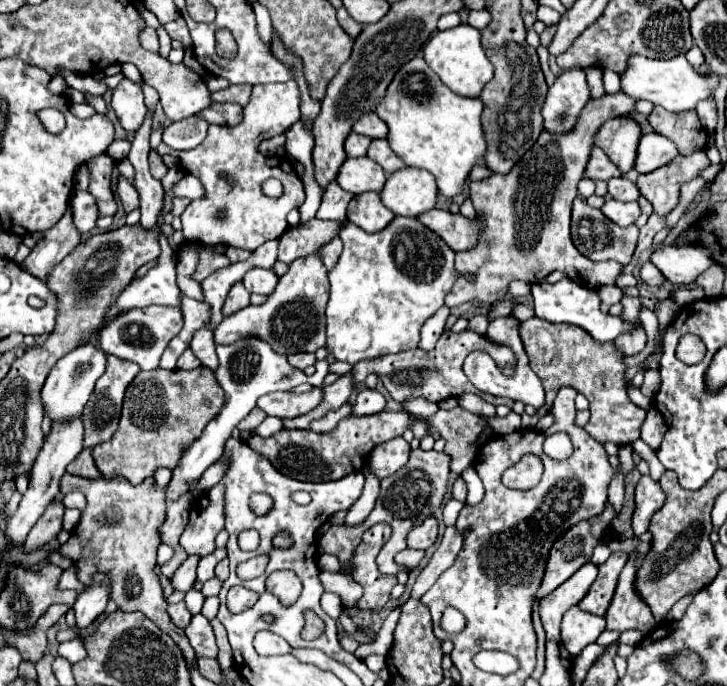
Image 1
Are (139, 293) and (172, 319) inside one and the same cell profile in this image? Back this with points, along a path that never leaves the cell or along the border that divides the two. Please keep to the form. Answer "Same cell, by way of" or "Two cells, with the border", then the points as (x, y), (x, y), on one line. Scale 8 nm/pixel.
Two cells, with the border (105, 323), (110, 322), (110, 320), (124, 312), (135, 310), (136, 308), (145, 308), (152, 304), (179, 308), (181, 310)

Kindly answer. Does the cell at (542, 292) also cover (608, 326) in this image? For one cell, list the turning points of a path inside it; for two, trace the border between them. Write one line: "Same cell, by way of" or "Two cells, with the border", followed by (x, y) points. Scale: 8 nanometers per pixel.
Same cell, by way of (558, 311)

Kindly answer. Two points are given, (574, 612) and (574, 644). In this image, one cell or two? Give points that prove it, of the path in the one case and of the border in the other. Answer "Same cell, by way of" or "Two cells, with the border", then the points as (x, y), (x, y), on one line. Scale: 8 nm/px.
Same cell, by way of (575, 628)

